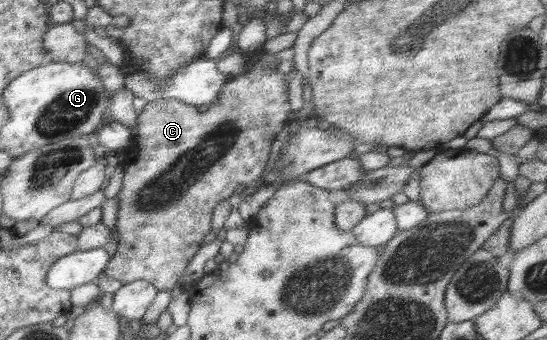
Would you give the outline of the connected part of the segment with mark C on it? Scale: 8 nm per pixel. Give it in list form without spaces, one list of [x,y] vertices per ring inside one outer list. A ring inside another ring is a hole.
[[[252,61],[251,66],[247,68],[245,73],[241,73],[241,75],[237,77],[229,76],[227,83],[225,83],[225,88],[221,89],[219,97],[201,112],[197,110],[196,106],[177,99],[153,100],[145,105],[145,110],[143,110],[137,118],[138,132],[131,139],[131,145],[127,153],[128,158],[123,163],[125,177],[122,181],[121,190],[115,196],[115,199],[119,202],[116,230],[120,235],[120,240],[117,251],[110,257],[109,262],[105,267],[107,278],[120,280],[122,283],[130,283],[136,280],[145,279],[153,284],[158,291],[170,291],[175,284],[181,283],[183,272],[185,272],[187,264],[191,262],[191,259],[203,244],[205,235],[211,231],[211,218],[215,206],[217,206],[221,200],[228,199],[230,195],[233,195],[238,186],[248,187],[255,185],[262,177],[267,160],[269,160],[271,143],[283,128],[285,120],[288,119],[288,115],[293,112],[291,110],[291,105],[288,104],[288,82],[285,78],[286,75],[283,75],[283,73],[279,72],[277,69],[271,69],[271,64],[265,65],[257,63],[257,65],[254,66]],[[189,190],[201,196],[201,200],[197,200],[195,206],[207,206],[207,208],[181,208],[181,198],[183,198],[183,194],[189,192]]]

